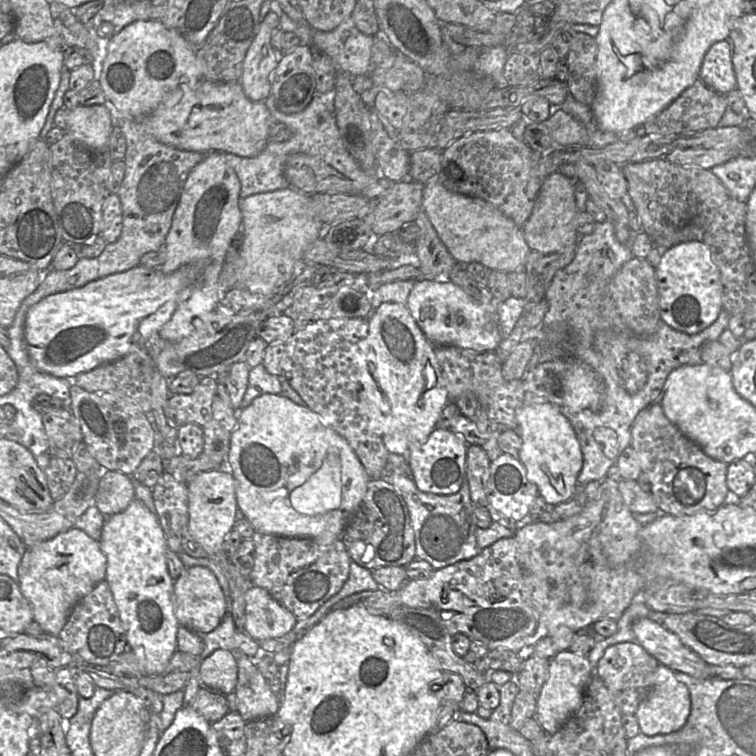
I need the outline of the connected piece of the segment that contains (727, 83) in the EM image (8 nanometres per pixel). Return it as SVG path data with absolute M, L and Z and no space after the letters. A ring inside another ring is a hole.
M729 40L716 42L708 49L701 63L699 78L706 86L722 95L737 88Z

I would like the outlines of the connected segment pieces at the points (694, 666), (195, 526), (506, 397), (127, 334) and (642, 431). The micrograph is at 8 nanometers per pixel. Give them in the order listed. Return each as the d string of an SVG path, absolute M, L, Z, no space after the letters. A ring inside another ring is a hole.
M643 617L633 623L632 630L636 643L660 664L697 679L709 678L709 665L660 623Z
M219 469L200 472L186 484L190 533L209 555L223 553L223 544L236 523L237 498L232 473Z
M435 346L435 355L446 380L449 402L464 392L472 392L490 419L511 429L518 426L516 411L524 403L523 379L506 380L502 375L503 361L496 351L475 351L456 346Z
M138 265L82 287L45 297L29 308L25 318L24 339L31 360L39 370L72 381L78 374L104 363L116 361L134 351L147 351L149 339L158 336L159 330L171 319L180 302L181 292L201 273L201 267L186 266L165 274L159 268Z
M660 403L642 409L631 427L631 443L642 475L648 479L658 512L673 516L711 512L731 497L726 485L727 464L708 457L664 414Z

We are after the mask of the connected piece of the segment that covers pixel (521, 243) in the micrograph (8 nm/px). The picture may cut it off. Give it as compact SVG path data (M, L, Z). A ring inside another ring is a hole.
M433 179L425 183L422 209L457 263L478 262L491 270L505 273L524 270L530 248L522 230L491 203L452 192Z

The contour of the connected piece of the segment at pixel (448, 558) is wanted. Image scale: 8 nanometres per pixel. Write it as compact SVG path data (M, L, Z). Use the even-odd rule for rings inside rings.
M409 451L404 454L390 453L385 466L385 480L392 484L403 497L415 534L416 558L425 560L435 569L452 565L476 556L482 549L477 545L474 521L474 505L470 498L467 473L461 488L452 495L437 495L420 491L414 480L403 475L397 467L409 461Z

